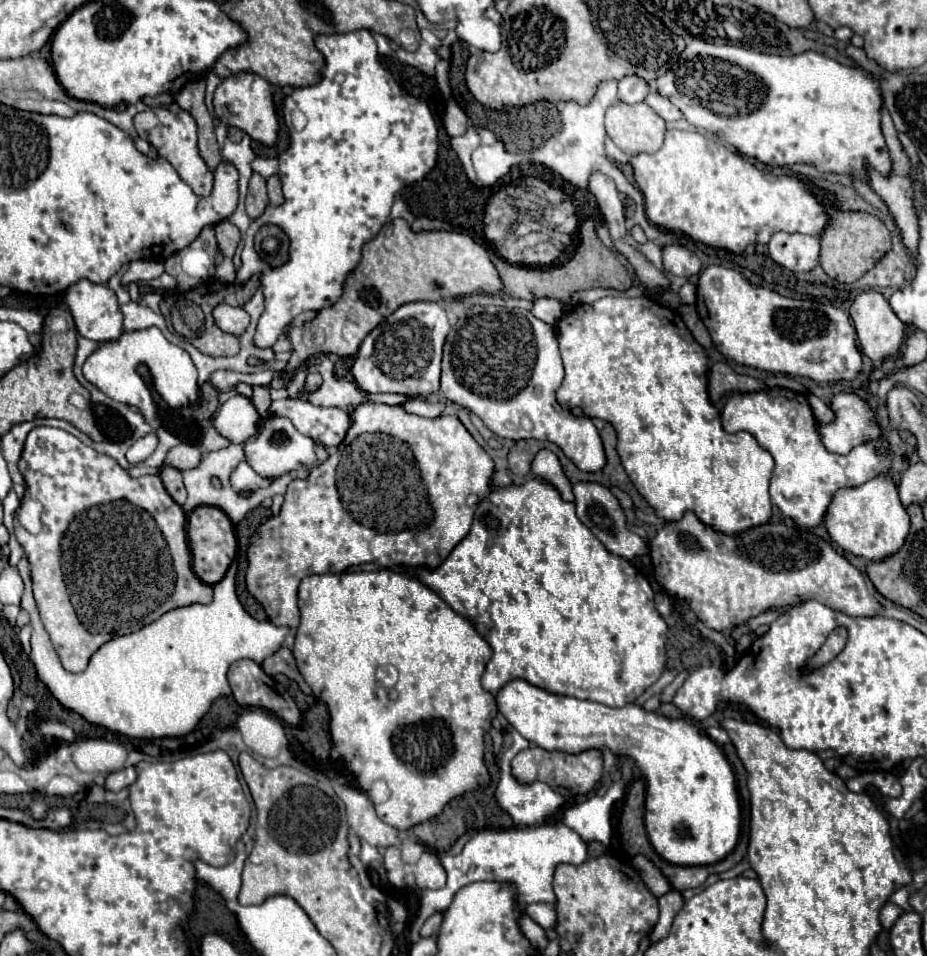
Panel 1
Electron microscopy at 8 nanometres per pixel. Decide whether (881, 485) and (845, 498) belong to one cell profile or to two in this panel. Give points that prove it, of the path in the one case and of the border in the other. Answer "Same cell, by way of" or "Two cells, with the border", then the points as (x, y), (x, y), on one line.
Same cell, by way of (865, 493)

